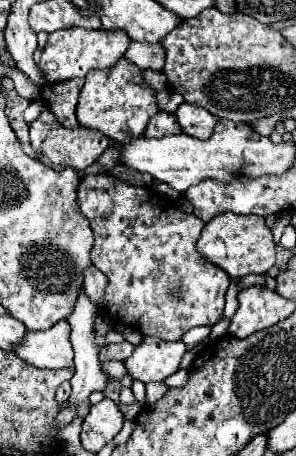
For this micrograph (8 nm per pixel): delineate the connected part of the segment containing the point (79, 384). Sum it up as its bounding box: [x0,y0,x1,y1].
[66,291,108,417]

